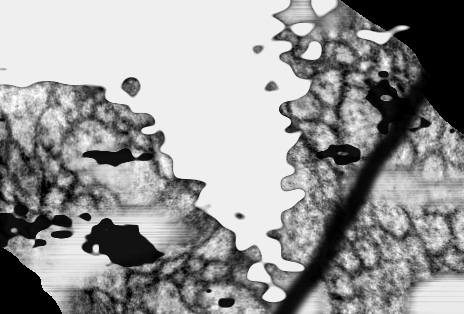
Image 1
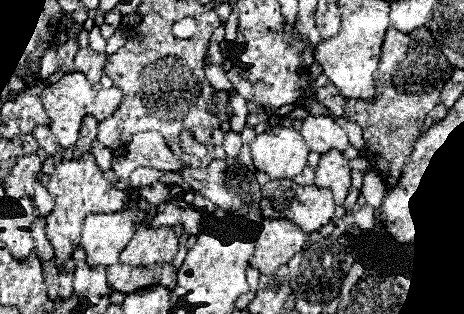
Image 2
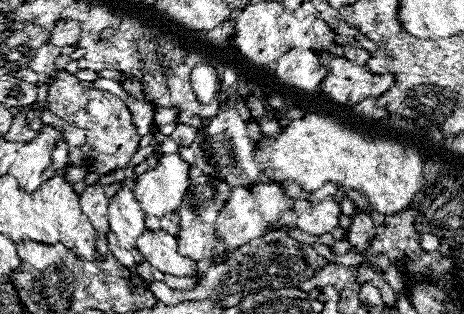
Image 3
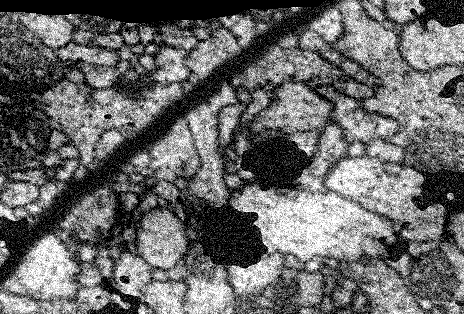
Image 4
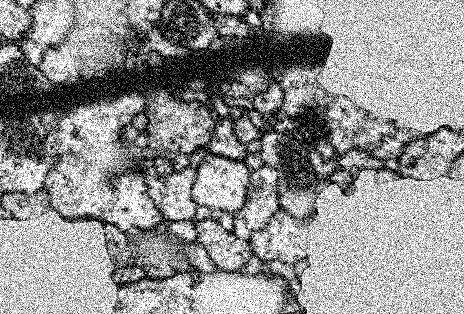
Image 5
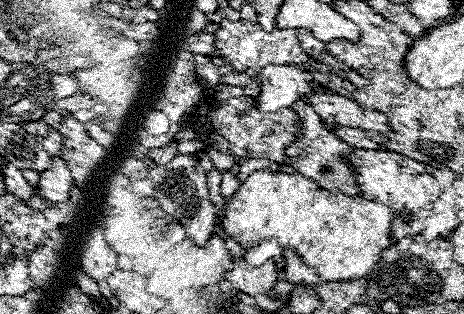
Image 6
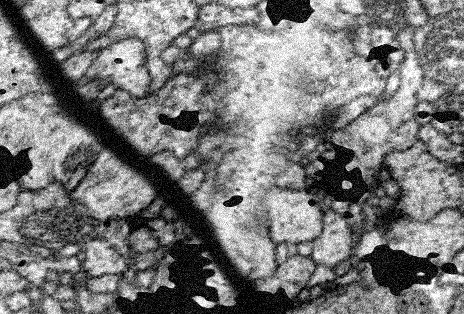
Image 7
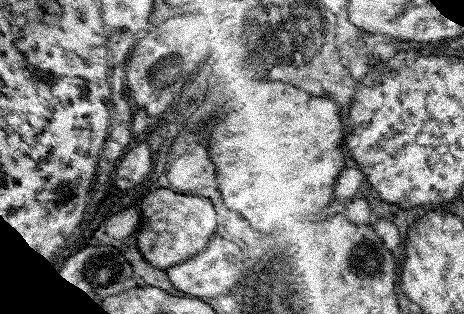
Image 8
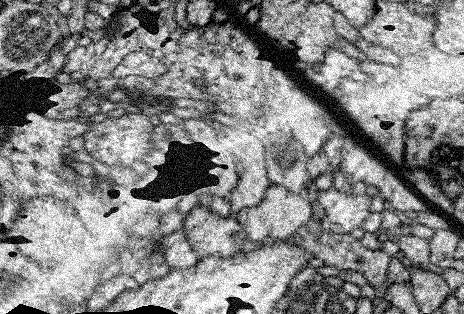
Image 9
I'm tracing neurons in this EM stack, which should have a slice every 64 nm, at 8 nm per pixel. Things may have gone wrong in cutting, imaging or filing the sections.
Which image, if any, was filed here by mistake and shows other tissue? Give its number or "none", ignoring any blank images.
8

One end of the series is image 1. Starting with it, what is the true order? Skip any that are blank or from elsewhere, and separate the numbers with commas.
1, 9, 5, 7, 6, 3, 2, 4

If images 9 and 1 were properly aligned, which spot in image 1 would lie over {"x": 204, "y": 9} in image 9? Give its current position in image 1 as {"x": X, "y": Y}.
{"x": 308, "y": 109}

